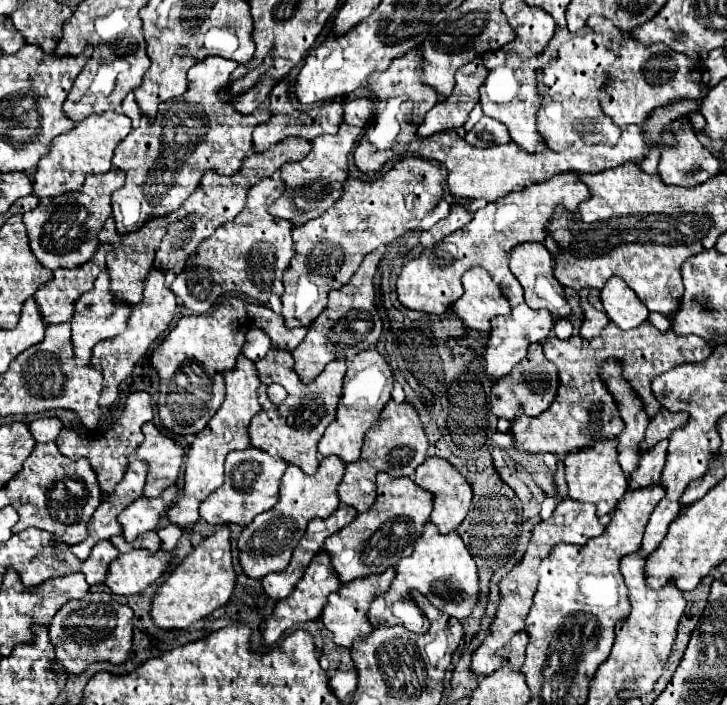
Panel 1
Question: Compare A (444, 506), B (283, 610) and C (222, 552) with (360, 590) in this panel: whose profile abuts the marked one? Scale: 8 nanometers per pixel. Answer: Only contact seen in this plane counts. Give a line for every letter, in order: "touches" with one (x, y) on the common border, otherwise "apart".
A: apart
B: touches (328, 597)
C: apart

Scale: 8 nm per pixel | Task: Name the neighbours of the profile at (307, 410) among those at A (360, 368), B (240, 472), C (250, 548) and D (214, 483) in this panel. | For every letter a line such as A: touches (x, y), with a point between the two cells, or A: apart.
A: touches (336, 410)
B: touches (270, 454)
C: touches (303, 470)
D: touches (248, 428)

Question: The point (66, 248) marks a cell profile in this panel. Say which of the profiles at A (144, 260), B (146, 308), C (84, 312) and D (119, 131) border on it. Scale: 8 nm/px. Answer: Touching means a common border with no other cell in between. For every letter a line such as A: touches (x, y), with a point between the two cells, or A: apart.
A: touches (99, 230)
B: apart
C: apart
D: touches (61, 194)

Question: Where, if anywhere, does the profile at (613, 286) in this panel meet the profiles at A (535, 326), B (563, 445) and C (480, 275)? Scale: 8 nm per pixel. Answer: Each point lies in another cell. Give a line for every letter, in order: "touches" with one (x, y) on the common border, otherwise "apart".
A: apart
B: touches (629, 328)
C: apart

